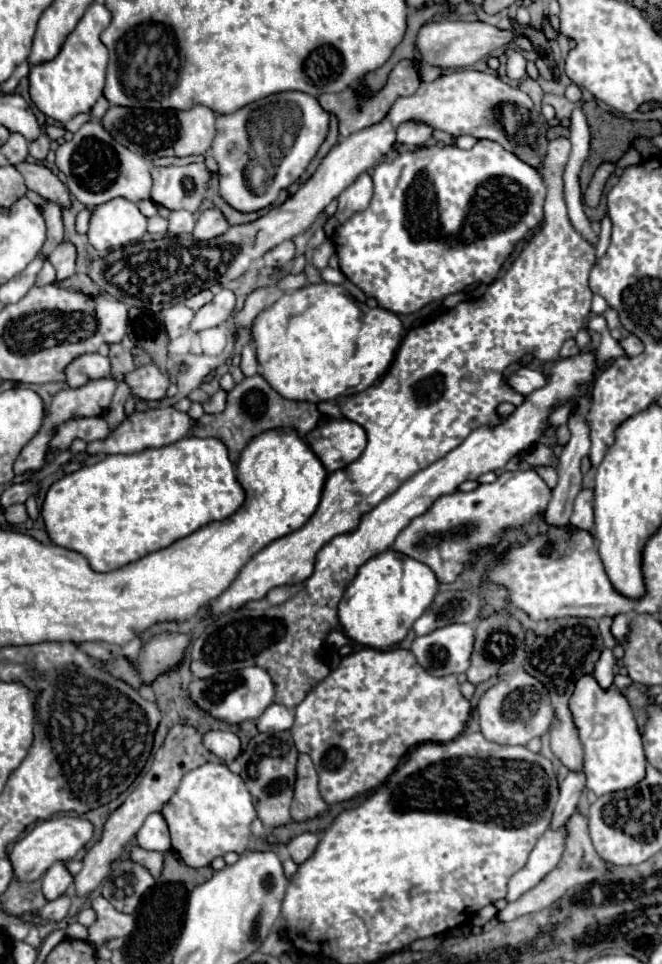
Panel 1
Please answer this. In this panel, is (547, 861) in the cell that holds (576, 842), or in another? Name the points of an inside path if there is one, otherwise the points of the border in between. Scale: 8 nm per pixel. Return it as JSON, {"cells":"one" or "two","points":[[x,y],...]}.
{"cells":"two","points":[[508,902],[516,901],[527,893],[529,889],[536,887],[561,862],[567,840],[566,826]]}

